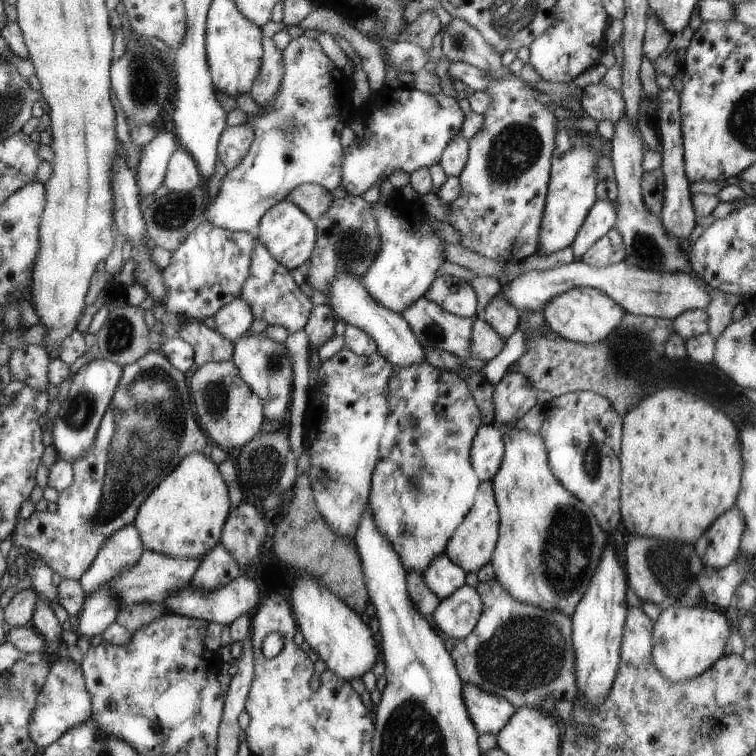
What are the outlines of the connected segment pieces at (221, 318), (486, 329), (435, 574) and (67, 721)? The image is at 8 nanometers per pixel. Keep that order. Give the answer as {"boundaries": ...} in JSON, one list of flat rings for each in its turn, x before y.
{"boundaries":[[[241,297,226,304,213,318,216,331,230,341,242,337,255,320,250,306]],[[474,319,470,341,471,358,486,363,505,348,505,341,484,320]],[[445,552,434,558,423,576,430,591,440,600,451,596,465,584,467,573,457,566]],[[60,655,50,668,45,687,42,688,40,699,33,711,32,723,29,727,30,737,42,749,50,747,78,724,86,723,92,718,92,697,80,664,70,658]]]}

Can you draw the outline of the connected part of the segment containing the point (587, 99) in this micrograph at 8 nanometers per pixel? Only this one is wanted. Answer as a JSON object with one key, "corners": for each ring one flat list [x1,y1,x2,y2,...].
{"corners":[[594,84,583,90,580,104,586,116,595,121,609,121,616,125,625,116,625,98,609,85]]}

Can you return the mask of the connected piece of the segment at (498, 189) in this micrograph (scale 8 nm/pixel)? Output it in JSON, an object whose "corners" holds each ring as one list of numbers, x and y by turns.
{"corners":[[452,18,452,20,450,20,450,24,448,24,448,26,444,26,444,28,441,29,441,32,442,36,444,37,444,40,442,40,444,56,450,61,450,63,461,61,462,63,473,65,474,67,483,69,484,71,489,71,493,74,493,82,485,91,492,95,493,100,488,110,486,110,486,112,484,112,482,115,484,118,482,128,480,128,480,130,478,130,478,132,476,132,476,134,469,139,469,161,465,167,465,171,463,171,458,177,461,183,462,193,457,200,454,200,454,202,450,204,452,207,452,212,450,212,449,220,444,222,448,222,461,232,462,240,460,243,464,247,477,251,483,256,486,256,488,259,496,260,500,264,508,263,510,261,522,262,525,259,529,259,530,256,536,254,540,248,541,227,545,217,545,207,548,203,548,193,550,190,549,181,551,180,552,176,552,159,555,148,555,140,558,132,556,122,558,120,552,114,552,112,548,110,547,106,543,105,538,92,530,89,529,84,524,82,520,76,515,76,508,70,508,68,504,67,501,64,502,54,498,53,492,45,488,44,488,42,486,42,486,38,482,37,482,34,476,28,473,28,472,25,468,24,466,20]]}

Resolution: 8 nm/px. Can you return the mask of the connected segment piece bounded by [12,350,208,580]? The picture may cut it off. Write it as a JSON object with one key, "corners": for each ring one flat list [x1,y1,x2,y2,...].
{"corners":[[148,352,142,359,139,359,136,363,127,365,126,376,122,376,122,384,118,384,118,396,113,396,114,404,110,404,110,412,105,413,104,419,101,421,101,427,97,433,97,440,94,447,91,448,83,458,75,461,73,464,74,481,69,488,66,488,59,492,60,497,58,500,58,510,51,513,50,511,36,511,26,518,26,520,20,519,18,527,14,528,12,539,14,545,23,547,34,553,37,553,39,558,47,564,47,566,53,571,53,573,59,574,62,579,74,579,79,580,93,565,93,561,97,559,101,548,106,544,106,540,111,535,114,535,117,531,120,531,128,524,134,523,137,519,137,513,141,509,141,505,145,503,150,494,158,487,158,484,162,483,162,480,166,479,166,476,170,475,170,472,174,471,174,468,178,467,178,464,188,455,194,452,202,453,204,446,206,446,206,434,200,430,201,424,196,422,196,416,194,412,190,410,190,392,188,392,188,384,186,384,186,376,182,374,180,369,174,368,173,364,162,354,162,352]]}

